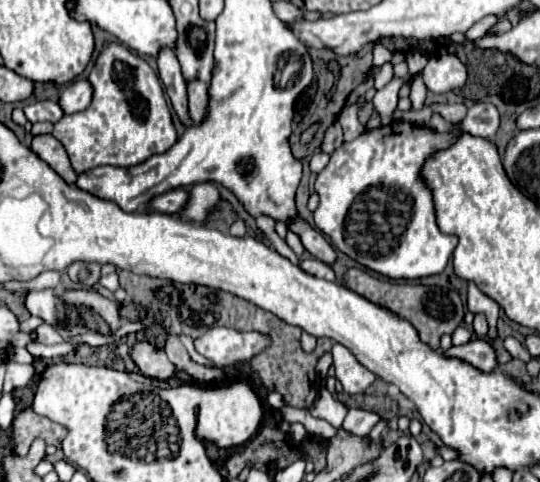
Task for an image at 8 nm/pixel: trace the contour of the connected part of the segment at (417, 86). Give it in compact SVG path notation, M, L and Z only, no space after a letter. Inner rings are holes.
M423 80L413 82L411 94L413 94L413 110L421 110L423 104L425 104L425 96L427 96L427 88L425 88Z

